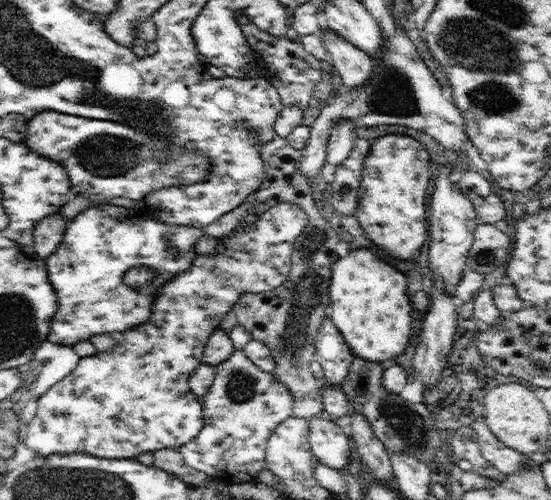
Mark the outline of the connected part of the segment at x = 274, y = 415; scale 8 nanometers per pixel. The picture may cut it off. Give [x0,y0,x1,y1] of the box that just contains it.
[178,350,294,484]

